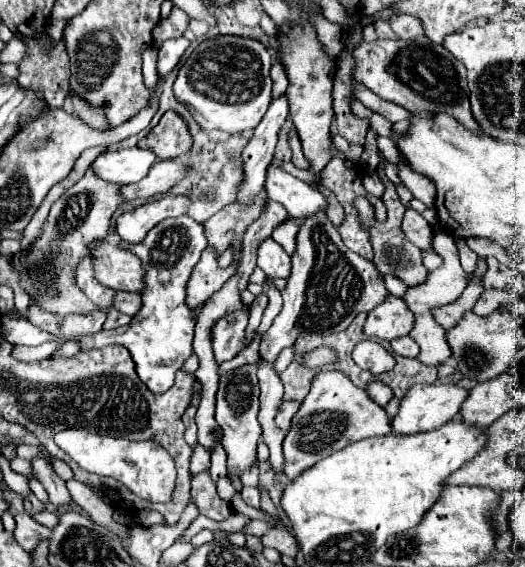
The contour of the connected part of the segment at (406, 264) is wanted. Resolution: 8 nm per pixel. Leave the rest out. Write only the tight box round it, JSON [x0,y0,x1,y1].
[357,153,427,285]

